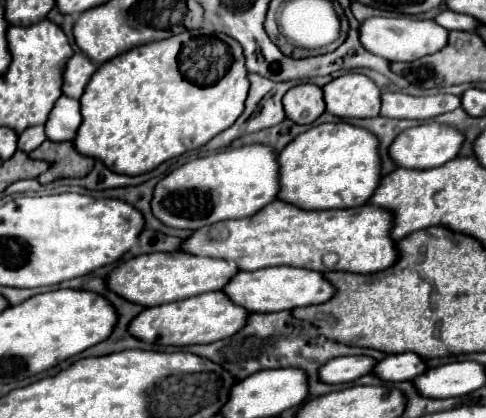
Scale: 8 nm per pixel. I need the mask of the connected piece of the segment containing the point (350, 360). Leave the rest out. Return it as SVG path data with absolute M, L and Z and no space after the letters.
M342 356L334 358L328 364L320 368L320 378L322 382L328 384L344 384L344 382L354 382L356 378L370 374L376 366L376 360L370 356Z

